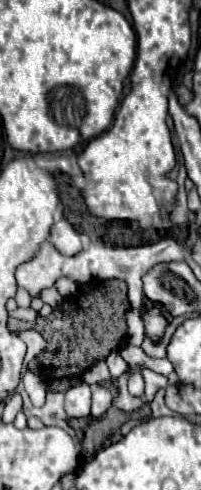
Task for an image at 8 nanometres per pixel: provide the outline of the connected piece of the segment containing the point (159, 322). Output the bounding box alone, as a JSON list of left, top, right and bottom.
[143,307,167,339]

